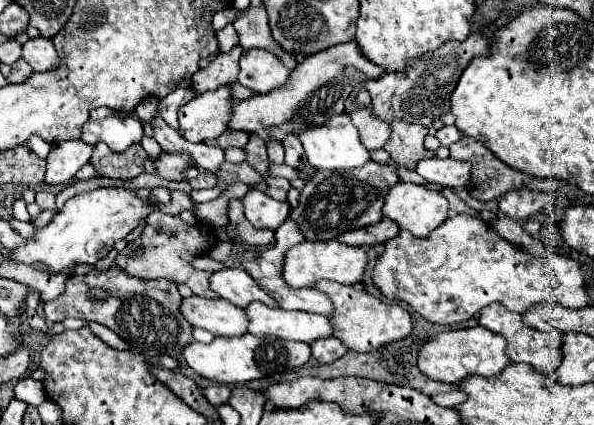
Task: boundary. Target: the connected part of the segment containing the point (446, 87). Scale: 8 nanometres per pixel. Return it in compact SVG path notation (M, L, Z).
M480 31L470 33L466 41L450 41L436 49L436 53L428 53L428 57L420 57L420 61L412 61L412 73L384 73L378 81L366 79L360 87L370 95L374 117L380 117L386 123L402 119L430 127L434 119L440 119L450 111L452 91L456 89L462 71L476 55L488 55L488 35Z

